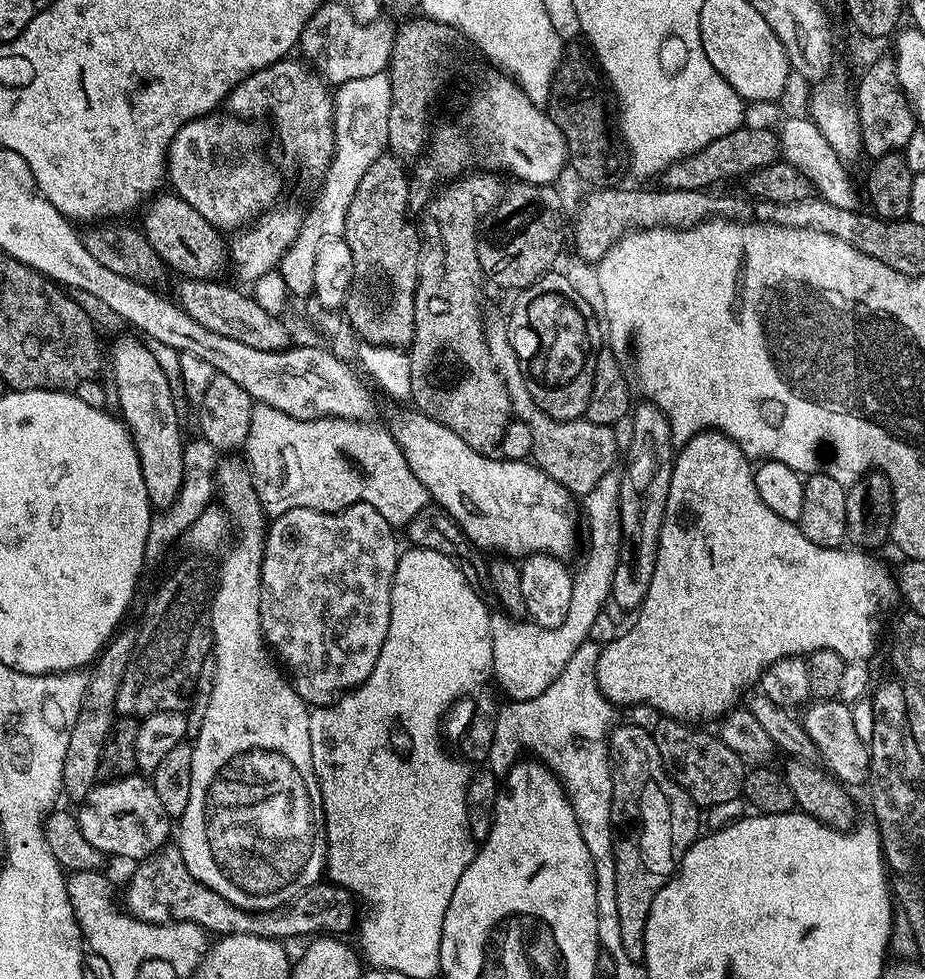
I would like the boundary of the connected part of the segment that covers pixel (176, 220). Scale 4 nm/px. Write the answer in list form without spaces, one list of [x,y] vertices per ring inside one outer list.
[[[157,194],[148,201],[144,212],[144,224],[142,223],[142,231],[144,237],[148,240],[148,247],[153,248],[162,258],[162,262],[169,269],[172,268],[176,272],[181,272],[181,277],[190,280],[210,280],[219,277],[220,271],[226,268],[228,260],[228,252],[226,249],[226,240],[222,237],[221,229],[215,224],[210,223],[206,218],[202,218],[202,214],[198,214],[198,210],[194,210],[194,206],[190,206],[190,202],[183,200],[181,196],[175,194]]]

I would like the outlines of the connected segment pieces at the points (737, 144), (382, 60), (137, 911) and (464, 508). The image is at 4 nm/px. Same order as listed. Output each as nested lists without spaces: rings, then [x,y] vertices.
[[[733,128],[730,134],[710,142],[702,150],[684,160],[676,160],[662,174],[663,187],[668,190],[701,190],[711,189],[719,180],[728,180],[731,176],[747,177],[748,173],[777,163],[780,156],[780,142],[775,131],[768,128]]]
[[[326,2],[306,22],[300,35],[299,55],[332,86],[383,72],[392,57],[396,28],[391,19],[376,19],[365,22],[352,9],[338,2]]]
[[[176,846],[161,848],[154,855],[139,861],[133,868],[136,869],[133,870],[132,877],[128,880],[128,889],[124,892],[125,905],[123,904],[123,907],[126,909],[128,915],[135,916],[136,919],[145,920],[151,924],[183,922],[193,925],[208,934],[216,932],[212,934],[217,934],[219,937],[229,936],[237,932],[238,934],[254,934],[267,940],[284,942],[287,941],[287,936],[312,938],[317,934],[344,934],[340,932],[348,931],[351,926],[353,929],[358,920],[358,912],[356,916],[355,908],[357,905],[354,903],[352,893],[331,882],[321,882],[310,886],[305,892],[295,896],[283,908],[273,908],[271,912],[248,912],[245,908],[239,908],[230,902],[226,902],[226,898],[222,898],[222,894],[214,894],[214,890],[202,886],[202,882],[198,882],[194,878],[194,874],[190,874],[190,870],[186,870],[180,849]]]
[[[415,410],[394,413],[390,431],[414,478],[418,478],[418,482],[422,482],[428,491],[431,503],[445,512],[477,549],[488,554],[498,551],[509,558],[527,558],[539,554],[568,558],[575,550],[578,508],[572,505],[574,497],[536,467],[535,463],[528,460],[505,460],[492,454],[475,452],[462,438],[458,438],[458,434],[454,434],[454,430],[446,430],[442,422],[434,422],[426,414]]]

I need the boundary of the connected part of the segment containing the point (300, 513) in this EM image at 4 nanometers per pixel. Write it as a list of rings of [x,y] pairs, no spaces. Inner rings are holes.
[[[364,503],[351,505],[340,512],[319,512],[314,509],[289,510],[286,514],[275,517],[267,525],[260,575],[260,625],[264,631],[264,643],[271,649],[275,659],[282,665],[283,671],[290,677],[296,693],[309,706],[331,704],[345,692],[366,682],[366,678],[370,678],[370,670],[374,670],[374,662],[378,662],[382,642],[386,642],[386,634],[390,630],[390,610],[392,609],[390,598],[398,559],[396,536],[392,532],[395,532],[394,525],[386,522],[386,518],[382,518],[382,514],[374,510],[374,506]]]

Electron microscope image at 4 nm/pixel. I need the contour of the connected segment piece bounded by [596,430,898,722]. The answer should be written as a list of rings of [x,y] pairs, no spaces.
[[[709,430],[707,432],[699,432],[694,434],[694,438],[690,438],[686,443],[679,445],[678,451],[674,456],[674,463],[672,465],[672,477],[670,478],[670,494],[666,498],[666,514],[662,522],[662,530],[660,531],[660,541],[658,542],[658,558],[654,562],[654,578],[650,578],[650,590],[646,594],[646,598],[640,603],[638,611],[635,613],[636,625],[633,626],[629,632],[624,632],[621,636],[616,636],[607,645],[606,643],[601,647],[600,657],[598,658],[598,666],[596,667],[596,677],[598,678],[598,686],[602,690],[604,697],[609,700],[614,706],[620,704],[649,704],[652,708],[657,708],[660,711],[659,715],[664,718],[671,718],[673,720],[683,720],[685,722],[704,722],[700,720],[719,721],[721,718],[728,715],[741,703],[740,692],[747,693],[748,687],[755,685],[760,679],[766,669],[768,669],[774,662],[778,662],[787,656],[803,656],[807,657],[810,652],[817,652],[823,648],[832,648],[834,654],[838,654],[844,661],[862,660],[867,661],[868,655],[876,648],[876,639],[880,636],[880,619],[883,618],[884,612],[888,612],[892,608],[892,603],[898,600],[897,591],[897,577],[883,564],[880,560],[875,560],[875,555],[869,554],[864,550],[853,550],[848,546],[841,546],[838,548],[823,548],[822,546],[814,546],[814,542],[810,542],[810,538],[806,538],[806,534],[802,534],[799,523],[782,518],[778,514],[774,514],[774,510],[770,510],[770,506],[766,506],[766,502],[762,502],[762,498],[756,489],[756,473],[754,471],[754,464],[749,457],[744,455],[741,448],[736,445],[733,440],[726,434]]]

